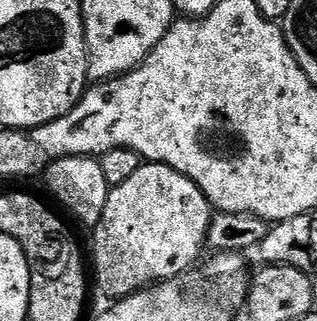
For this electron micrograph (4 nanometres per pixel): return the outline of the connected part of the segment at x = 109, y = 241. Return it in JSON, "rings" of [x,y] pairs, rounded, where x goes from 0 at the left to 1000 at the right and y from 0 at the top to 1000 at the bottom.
{"rings":[[[445,508],[404,564],[344,595],[334,654],[322,654],[322,679],[297,701],[284,822],[303,832],[306,891],[350,928],[388,928],[615,838],[628,798],[650,785],[672,670],[675,651],[650,604],[637,604],[587,542],[562,542],[562,530],[521,511]]]}

